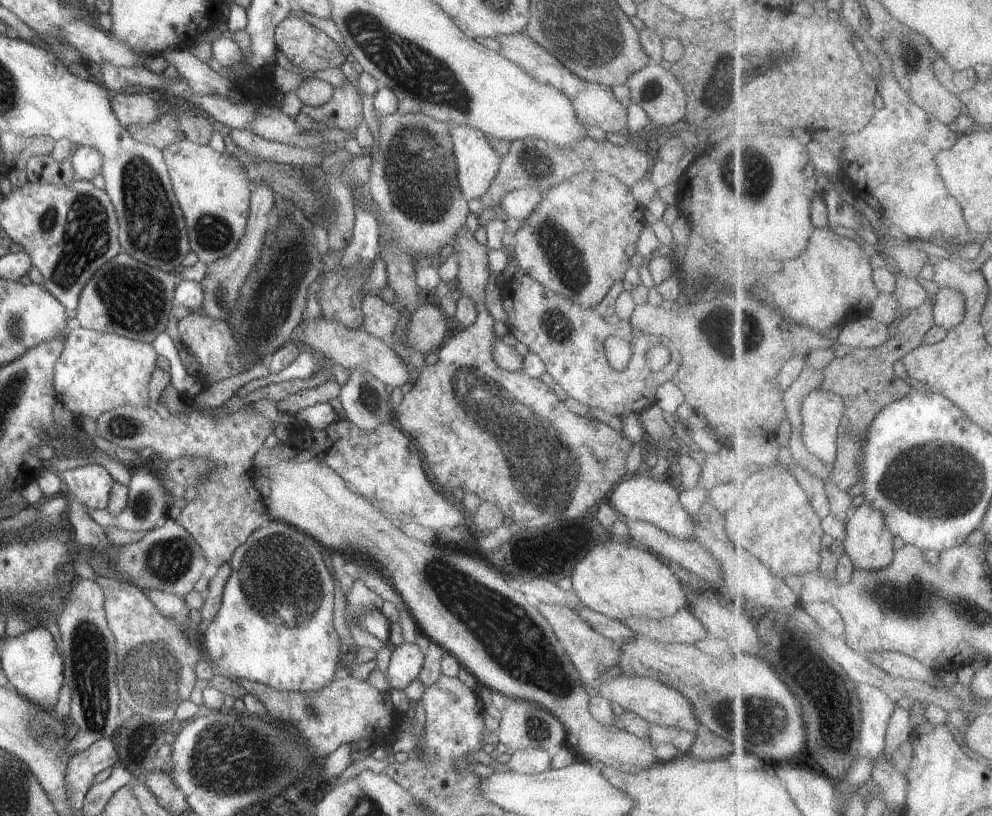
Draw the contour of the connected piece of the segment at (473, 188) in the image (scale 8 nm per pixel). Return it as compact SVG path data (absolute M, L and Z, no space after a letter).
M452 125L450 128L450 138L452 141L452 150L454 160L457 164L458 184L462 190L462 196L467 201L472 199L481 199L490 184L494 180L500 168L501 158L496 151L488 144L488 137L484 132L480 132L477 128L464 125Z

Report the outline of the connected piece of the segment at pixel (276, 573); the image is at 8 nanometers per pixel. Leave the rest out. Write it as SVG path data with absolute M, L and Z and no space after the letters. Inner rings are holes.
M270 520L266 525L255 530L244 544L238 546L230 560L231 573L228 582L224 586L222 595L222 604L220 610L216 614L216 618L211 623L204 624L202 627L202 644L207 654L212 672L216 676L224 676L236 682L238 679L252 680L252 682L260 682L264 686L270 686L274 690L279 691L300 691L300 692L316 692L325 686L328 686L336 677L336 668L340 666L342 654L345 652L344 644L340 642L340 637L334 629L334 582L332 576L326 568L322 552L324 549L316 542L312 536L286 524L282 521Z

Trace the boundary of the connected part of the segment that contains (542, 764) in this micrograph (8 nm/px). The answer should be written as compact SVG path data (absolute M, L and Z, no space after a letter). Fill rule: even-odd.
M525 748L522 750L515 750L509 752L509 760L505 763L506 768L510 771L526 774L542 774L548 772L551 769L553 753L540 750L539 748Z

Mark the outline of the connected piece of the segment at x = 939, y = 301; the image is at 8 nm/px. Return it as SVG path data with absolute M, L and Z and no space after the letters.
M942 288L936 296L934 311L937 324L949 331L960 326L969 311L965 294L956 288Z

